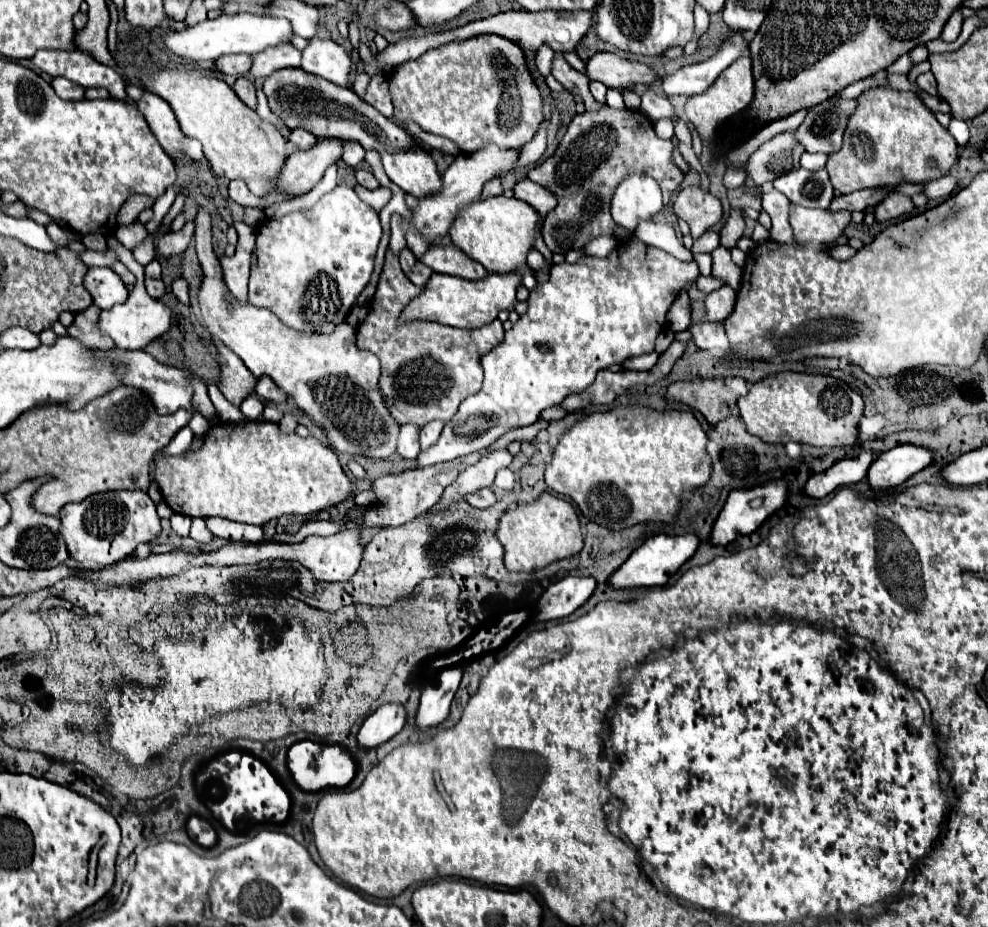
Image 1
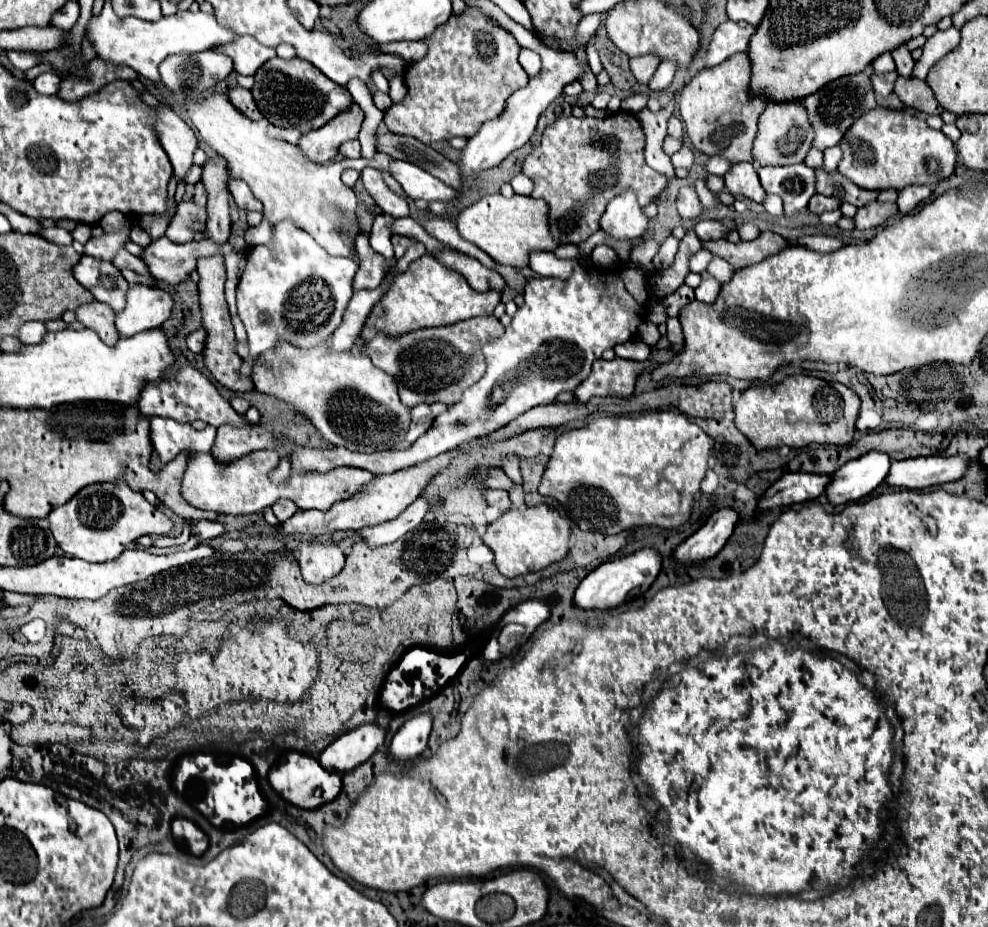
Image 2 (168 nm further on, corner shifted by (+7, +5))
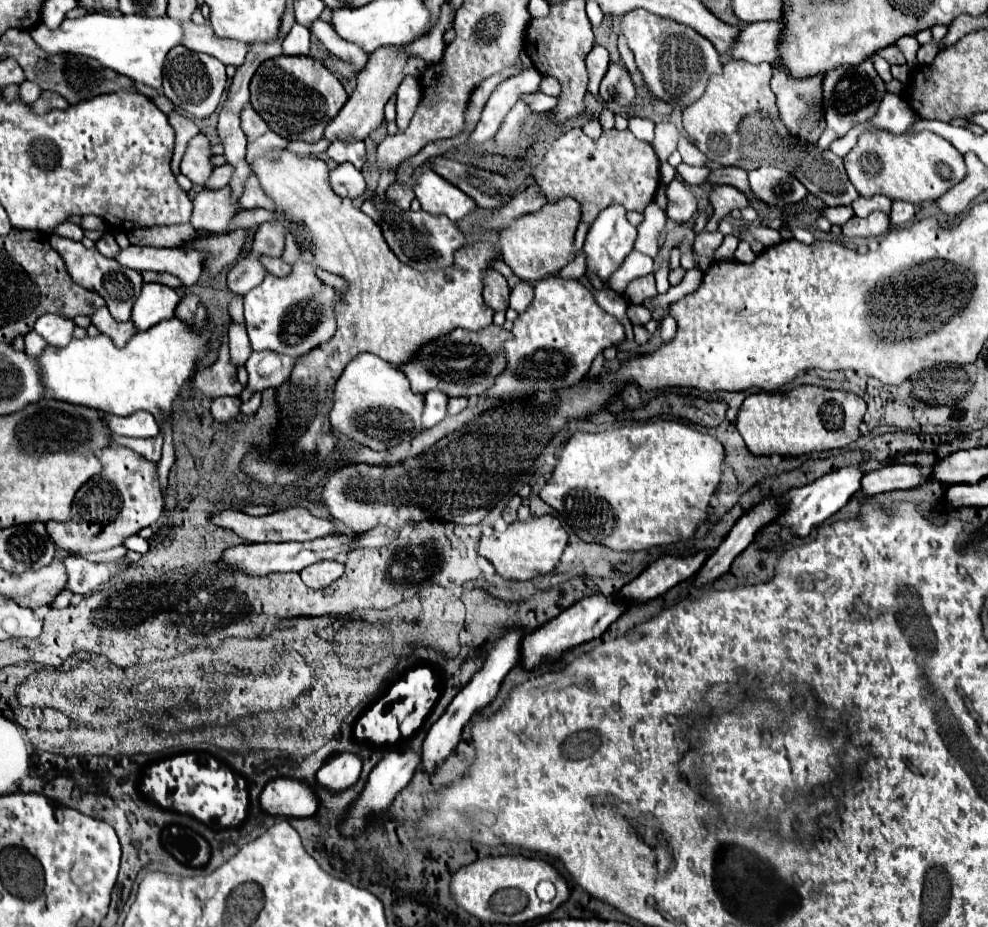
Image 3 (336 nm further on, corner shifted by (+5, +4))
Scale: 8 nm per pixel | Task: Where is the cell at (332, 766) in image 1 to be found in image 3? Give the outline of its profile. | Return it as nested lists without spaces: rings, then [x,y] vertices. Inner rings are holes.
[[[280,777],[264,787],[260,795],[260,807],[264,813],[274,817],[304,819],[316,813],[318,799],[306,783]]]

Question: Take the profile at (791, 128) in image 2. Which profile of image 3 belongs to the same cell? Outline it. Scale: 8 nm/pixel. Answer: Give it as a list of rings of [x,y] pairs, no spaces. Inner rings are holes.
[[[774,65],[774,75],[770,81],[770,87],[778,97],[778,109],[784,125],[790,129],[792,135],[798,135],[800,139],[810,143],[816,143],[820,133],[826,129],[824,107],[822,107],[822,83],[824,83],[824,75],[810,79],[794,79],[786,75],[786,71],[782,71],[782,67],[778,65]]]

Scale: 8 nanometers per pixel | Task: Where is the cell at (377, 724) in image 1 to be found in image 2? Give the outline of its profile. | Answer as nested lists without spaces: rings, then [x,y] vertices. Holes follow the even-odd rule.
[[[366,722],[328,744],[320,754],[320,764],[328,770],[332,768],[336,772],[348,772],[366,762],[376,748],[384,744],[384,738],[386,730],[380,724]]]

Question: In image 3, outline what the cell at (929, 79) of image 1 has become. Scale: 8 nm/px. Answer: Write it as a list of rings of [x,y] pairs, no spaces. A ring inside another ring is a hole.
[[[890,45],[890,47],[882,49],[882,51],[876,51],[876,55],[884,57],[890,65],[904,65],[904,63],[906,63],[906,59],[904,59],[902,51],[900,51],[898,47],[894,47],[894,45]]]

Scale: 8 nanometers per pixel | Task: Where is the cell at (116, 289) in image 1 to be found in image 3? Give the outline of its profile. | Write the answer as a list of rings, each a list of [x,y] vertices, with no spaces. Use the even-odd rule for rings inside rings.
[[[52,235],[50,237],[50,245],[66,261],[68,273],[74,279],[74,283],[78,283],[78,285],[82,285],[82,287],[102,295],[102,299],[106,301],[106,307],[110,309],[114,319],[118,319],[118,321],[128,321],[130,319],[134,299],[138,299],[140,289],[142,289],[142,275],[140,275],[140,271],[122,267],[116,259],[108,259],[98,249],[86,249],[82,243],[72,241],[72,239],[64,239],[64,237]]]

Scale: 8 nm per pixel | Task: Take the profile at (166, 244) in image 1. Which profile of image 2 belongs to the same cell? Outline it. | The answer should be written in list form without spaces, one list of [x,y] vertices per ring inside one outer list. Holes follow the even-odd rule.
[[[192,200],[190,202],[180,202],[176,208],[176,216],[172,218],[166,236],[176,242],[192,242],[194,234],[202,232],[206,226],[206,208],[196,206]]]

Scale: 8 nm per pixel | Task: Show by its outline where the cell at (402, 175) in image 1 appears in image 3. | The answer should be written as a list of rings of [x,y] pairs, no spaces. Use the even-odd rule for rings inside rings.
[[[426,171],[418,177],[414,193],[426,213],[446,215],[452,221],[460,221],[476,209],[476,203],[464,191],[460,191],[456,185],[442,179],[434,171]]]

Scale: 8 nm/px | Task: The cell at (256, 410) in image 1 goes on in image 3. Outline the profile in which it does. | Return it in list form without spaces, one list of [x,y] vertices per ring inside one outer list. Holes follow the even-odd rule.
[[[216,397],[212,401],[210,413],[214,417],[214,421],[218,423],[228,423],[232,421],[238,413],[240,413],[240,397]]]

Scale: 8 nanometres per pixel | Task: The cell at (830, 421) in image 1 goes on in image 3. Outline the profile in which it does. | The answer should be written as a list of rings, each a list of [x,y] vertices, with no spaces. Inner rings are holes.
[[[802,385],[788,393],[754,393],[748,395],[740,407],[736,427],[746,441],[746,447],[752,455],[782,455],[782,457],[800,457],[812,451],[842,449],[860,437],[860,423],[866,413],[866,403],[862,397],[844,391],[828,391],[822,387]]]

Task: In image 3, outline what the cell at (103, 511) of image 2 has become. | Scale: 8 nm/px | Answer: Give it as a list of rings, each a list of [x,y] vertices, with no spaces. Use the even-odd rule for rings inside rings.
[[[110,445],[94,451],[102,463],[100,477],[88,479],[76,493],[72,503],[72,519],[68,523],[48,521],[46,531],[60,549],[78,553],[96,553],[120,545],[128,535],[142,527],[154,527],[164,513],[164,495],[156,475],[156,463],[144,459],[128,447]]]

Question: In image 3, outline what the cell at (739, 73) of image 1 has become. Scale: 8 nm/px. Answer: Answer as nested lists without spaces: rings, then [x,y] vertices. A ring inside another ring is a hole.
[[[730,59],[724,65],[722,75],[712,75],[704,95],[682,111],[682,125],[688,139],[702,153],[706,153],[712,163],[722,167],[740,167],[744,171],[772,165],[790,171],[790,175],[794,175],[808,189],[808,193],[826,205],[850,205],[858,197],[858,191],[844,171],[844,161],[832,151],[822,151],[820,157],[816,143],[804,143],[786,131],[778,115],[776,95],[768,85],[770,77],[770,63],[752,65]]]

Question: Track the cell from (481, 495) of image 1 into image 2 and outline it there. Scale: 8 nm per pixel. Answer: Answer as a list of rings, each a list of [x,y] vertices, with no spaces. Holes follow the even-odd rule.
[[[484,490],[482,496],[484,496],[486,502],[498,502],[502,512],[506,512],[510,508],[510,500],[508,500],[508,492],[506,490]]]

